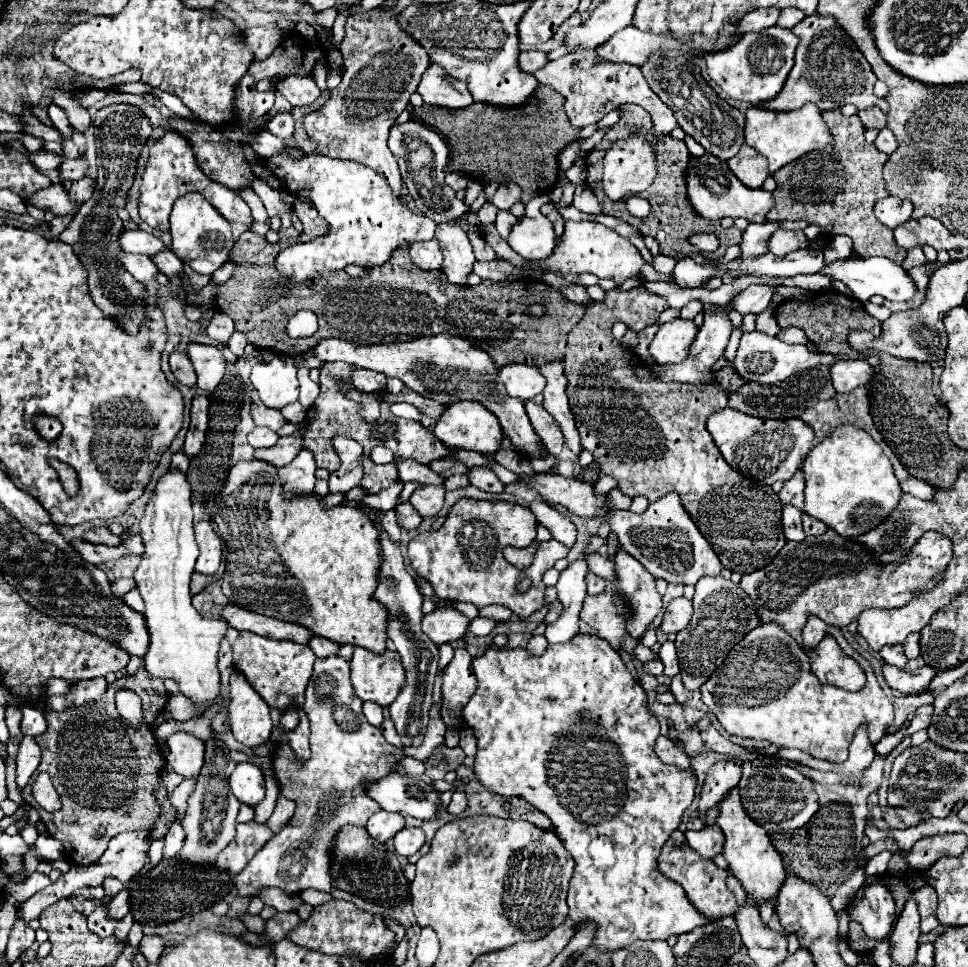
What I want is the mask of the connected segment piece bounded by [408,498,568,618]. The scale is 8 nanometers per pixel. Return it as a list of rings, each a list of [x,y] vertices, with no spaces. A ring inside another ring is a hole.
[[[462,498],[452,506],[452,512],[446,516],[446,522],[440,530],[430,530],[410,540],[410,564],[420,578],[432,584],[438,598],[472,602],[478,608],[488,604],[500,604],[510,608],[516,616],[528,618],[544,606],[546,586],[542,584],[542,574],[552,568],[556,560],[568,554],[568,548],[564,544],[548,540],[536,546],[536,556],[532,558],[532,564],[528,568],[518,570],[516,566],[506,562],[502,550],[506,546],[528,548],[536,540],[536,526],[538,520],[524,506],[510,502],[484,502]],[[522,576],[532,578],[534,584],[528,592],[518,594],[516,582]]]

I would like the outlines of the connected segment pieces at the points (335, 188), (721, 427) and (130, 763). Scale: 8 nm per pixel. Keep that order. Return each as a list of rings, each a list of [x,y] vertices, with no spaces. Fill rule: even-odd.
[[[276,154],[268,158],[268,168],[282,180],[286,190],[298,190],[300,200],[310,200],[329,225],[328,234],[312,242],[290,246],[278,254],[276,268],[294,282],[306,282],[316,274],[344,270],[348,264],[374,268],[390,260],[392,252],[404,244],[434,238],[436,222],[424,214],[414,214],[404,208],[400,200],[396,200],[396,194],[388,188],[386,180],[364,164],[318,154],[306,154],[300,160],[292,160],[288,154]],[[294,184],[298,188],[292,188]]]
[[[724,408],[708,418],[708,432],[720,448],[724,460],[742,476],[758,480],[762,484],[774,484],[776,480],[790,480],[802,466],[804,456],[814,444],[814,430],[798,420],[764,420],[748,414]]]
[[[142,666],[136,674],[124,676],[108,684],[102,700],[72,706],[62,712],[48,710],[44,718],[48,728],[44,734],[36,736],[42,748],[42,764],[36,772],[48,772],[52,776],[54,788],[62,798],[62,810],[46,812],[36,804],[36,810],[50,836],[64,844],[64,854],[74,864],[92,864],[100,860],[106,852],[106,844],[118,832],[150,830],[160,818],[160,804],[154,798],[154,786],[160,778],[164,758],[160,754],[158,742],[154,738],[152,720],[160,714],[168,700],[162,680],[148,676]],[[120,686],[134,690],[142,698],[144,720],[140,728],[132,728],[114,706],[114,694]],[[104,826],[106,836],[94,838],[96,828]]]

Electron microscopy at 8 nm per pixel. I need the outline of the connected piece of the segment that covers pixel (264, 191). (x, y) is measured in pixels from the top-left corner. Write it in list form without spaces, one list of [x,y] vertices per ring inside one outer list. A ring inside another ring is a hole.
[[[254,178],[252,180],[252,186],[250,186],[258,196],[260,196],[260,200],[264,202],[264,206],[266,206],[266,210],[268,210],[268,214],[270,216],[282,216],[284,212],[288,212],[290,210],[290,206],[288,204],[284,204],[282,202],[282,198],[280,198],[280,192],[278,190],[274,190],[274,188],[270,188],[262,178]]]

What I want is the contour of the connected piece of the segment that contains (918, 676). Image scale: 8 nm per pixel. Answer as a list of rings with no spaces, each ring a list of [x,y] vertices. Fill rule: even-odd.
[[[882,666],[884,678],[890,684],[890,688],[908,694],[908,696],[918,696],[930,690],[930,680],[938,674],[934,668],[930,666],[922,666],[916,670],[900,670],[896,666]]]

